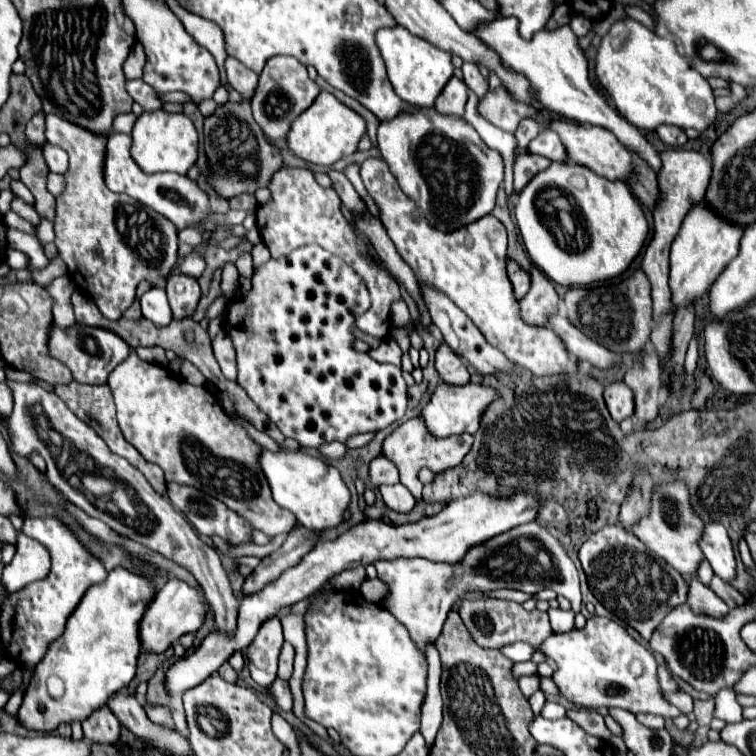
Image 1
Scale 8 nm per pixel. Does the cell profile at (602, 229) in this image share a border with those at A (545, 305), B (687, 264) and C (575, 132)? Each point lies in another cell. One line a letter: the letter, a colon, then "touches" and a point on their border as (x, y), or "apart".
A: touches (545, 274)
B: apart
C: touches (598, 174)

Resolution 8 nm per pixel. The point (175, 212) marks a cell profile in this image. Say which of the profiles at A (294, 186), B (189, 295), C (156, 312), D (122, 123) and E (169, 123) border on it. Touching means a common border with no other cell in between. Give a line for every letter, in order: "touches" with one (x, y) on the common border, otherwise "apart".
A: apart
B: apart
C: apart
D: touches (121, 132)
E: touches (142, 169)

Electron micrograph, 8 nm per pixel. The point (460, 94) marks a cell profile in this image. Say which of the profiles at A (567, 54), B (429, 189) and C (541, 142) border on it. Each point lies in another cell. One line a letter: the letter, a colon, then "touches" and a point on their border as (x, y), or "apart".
A: apart
B: touches (446, 114)
C: apart

